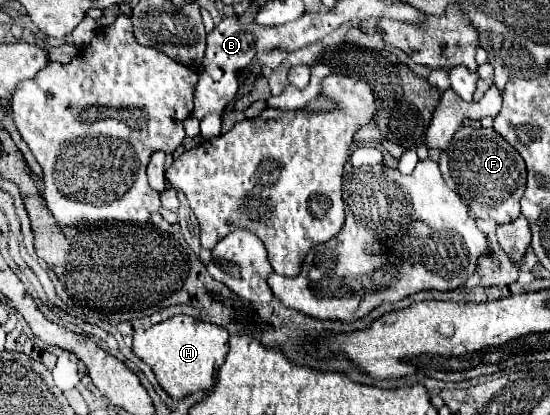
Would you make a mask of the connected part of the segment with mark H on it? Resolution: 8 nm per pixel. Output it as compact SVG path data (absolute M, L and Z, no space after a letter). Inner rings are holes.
M176 315L166 319L150 329L136 329L134 331L134 353L152 367L158 383L164 391L180 399L194 391L210 389L216 381L216 371L226 359L228 353L228 331L222 325L210 323L208 319L194 319L190 315Z

